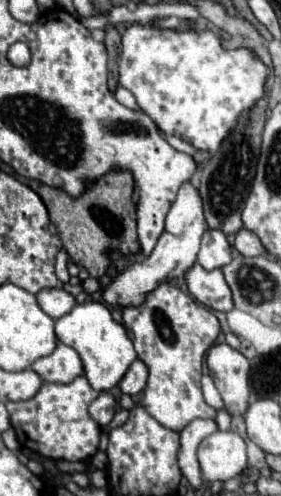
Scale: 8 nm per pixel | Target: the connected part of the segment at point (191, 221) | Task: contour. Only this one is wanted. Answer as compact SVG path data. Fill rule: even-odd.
M184 184L178 192L176 202L172 204L168 216L166 216L166 228L154 248L154 252L146 258L142 258L140 262L132 262L128 264L128 268L124 268L120 274L116 274L116 278L104 288L102 298L104 304L110 306L140 306L140 302L144 302L144 294L150 294L160 282L168 282L168 280L176 280L176 278L184 278L184 274L196 264L196 254L200 248L200 238L206 230L206 222L204 222L204 214L202 214L202 200L198 190L192 184Z

